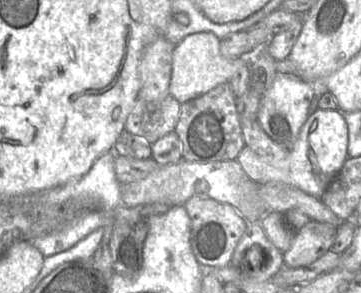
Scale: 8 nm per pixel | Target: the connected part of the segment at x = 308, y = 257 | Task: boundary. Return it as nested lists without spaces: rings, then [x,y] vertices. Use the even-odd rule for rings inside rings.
[[[311,221],[293,232],[291,246],[283,253],[284,265],[290,268],[307,266],[330,251],[336,237],[336,227]]]

